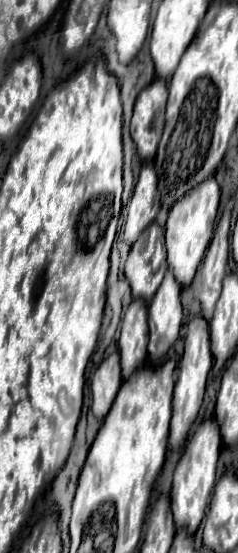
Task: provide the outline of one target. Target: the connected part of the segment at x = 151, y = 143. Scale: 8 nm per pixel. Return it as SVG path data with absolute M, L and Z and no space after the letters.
M159 77L153 79L151 85L147 85L135 101L131 119L131 139L137 147L137 155L141 157L141 161L151 161L157 153L157 145L165 125L165 105L167 81Z

